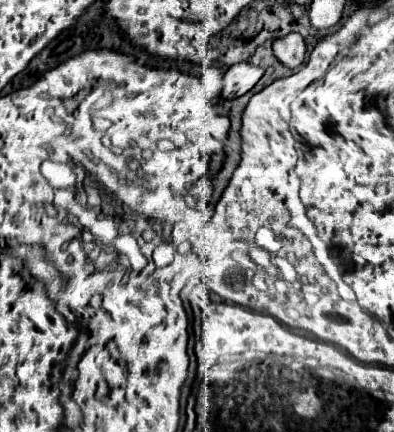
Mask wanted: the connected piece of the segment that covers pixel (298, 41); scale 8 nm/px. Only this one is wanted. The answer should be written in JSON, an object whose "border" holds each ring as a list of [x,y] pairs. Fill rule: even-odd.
{"border":[[[296,32],[280,38],[280,40],[274,40],[272,44],[274,48],[274,54],[276,58],[286,66],[286,68],[298,68],[302,62],[304,62],[304,56],[306,56],[306,44],[304,44],[304,38]]]}

